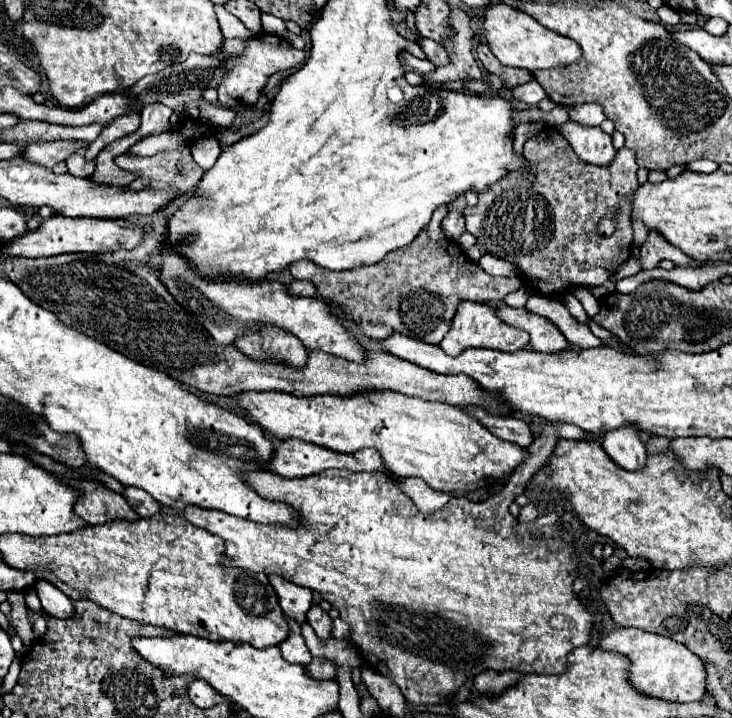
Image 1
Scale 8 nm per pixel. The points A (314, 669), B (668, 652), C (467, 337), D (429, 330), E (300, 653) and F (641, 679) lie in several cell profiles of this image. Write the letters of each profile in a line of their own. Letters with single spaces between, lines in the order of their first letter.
A
B F
C
D
E

